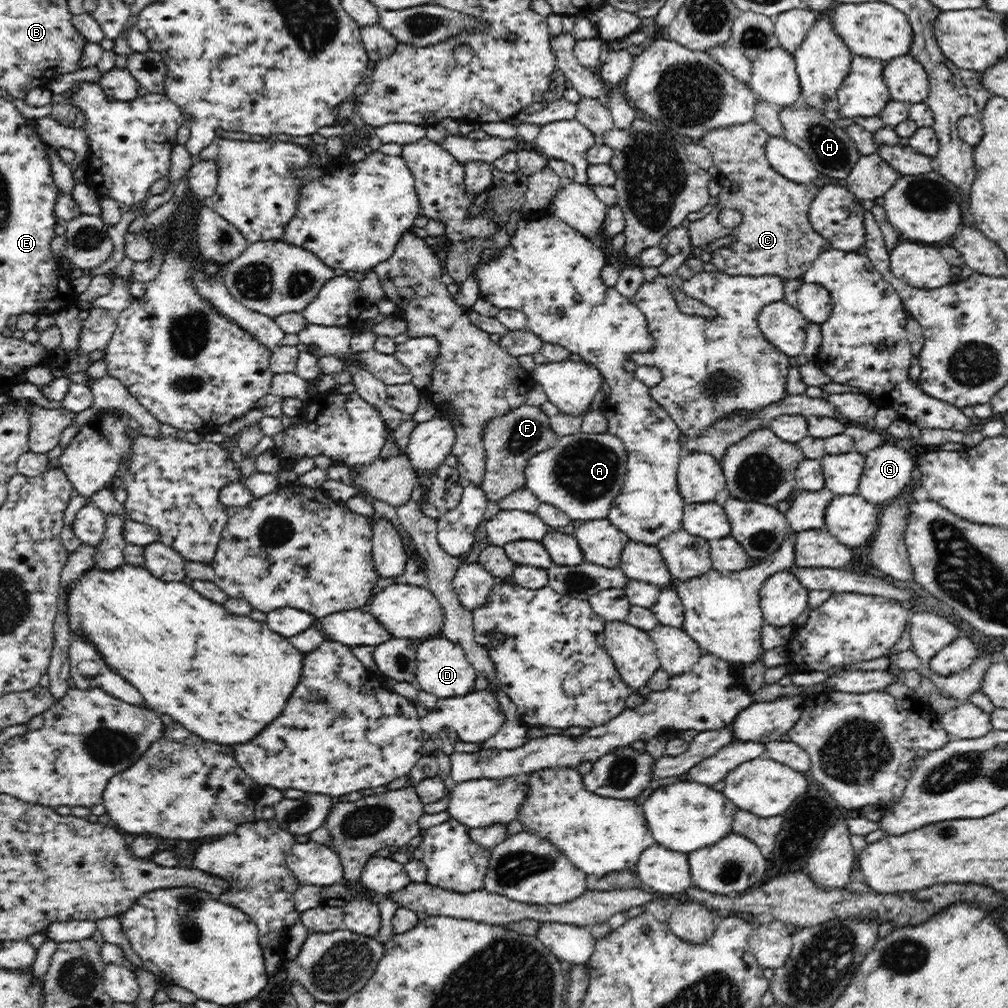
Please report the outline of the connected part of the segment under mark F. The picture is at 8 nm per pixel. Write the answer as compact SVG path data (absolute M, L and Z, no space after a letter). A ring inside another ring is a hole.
M522 405L514 407L504 416L488 420L482 428L482 441L484 441L484 478L478 486L486 498L499 501L521 488L525 488L525 466L528 459L542 452L552 449L558 440L557 434L552 430L549 417L539 406Z

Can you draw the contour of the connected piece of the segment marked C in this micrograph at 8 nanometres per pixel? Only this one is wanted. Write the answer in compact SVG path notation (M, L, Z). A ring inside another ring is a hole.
M755 120L745 122L741 125L732 125L723 129L709 130L698 142L706 147L713 158L714 167L720 169L720 175L716 182L721 187L718 196L718 205L706 217L690 221L690 239L692 245L707 245L717 238L732 235L738 239L733 247L720 248L713 252L711 262L717 270L724 274L744 275L745 277L759 277L764 275L776 275L783 279L802 277L812 266L819 254L830 249L830 244L820 234L816 233L813 225L809 221L809 210L811 203L819 194L819 189L814 184L804 185L787 180L784 176L777 174L770 167L766 159L764 146L768 142L770 135ZM724 208L738 210L742 214L742 223L736 228L724 228L718 222L718 214Z

